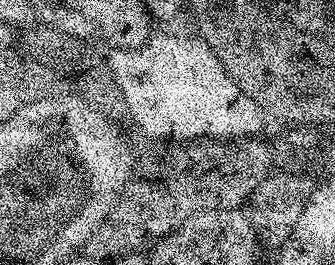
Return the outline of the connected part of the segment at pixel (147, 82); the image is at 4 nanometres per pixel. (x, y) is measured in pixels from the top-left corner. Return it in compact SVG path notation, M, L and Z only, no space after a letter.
M155 33L135 50L114 50L112 56L109 55L108 61L122 93L125 113L166 134L187 134L185 137L190 140L241 140L261 135L263 111L232 81L228 72L224 72L220 60L216 60L216 52L212 52L201 37L193 37L177 38L174 34Z

